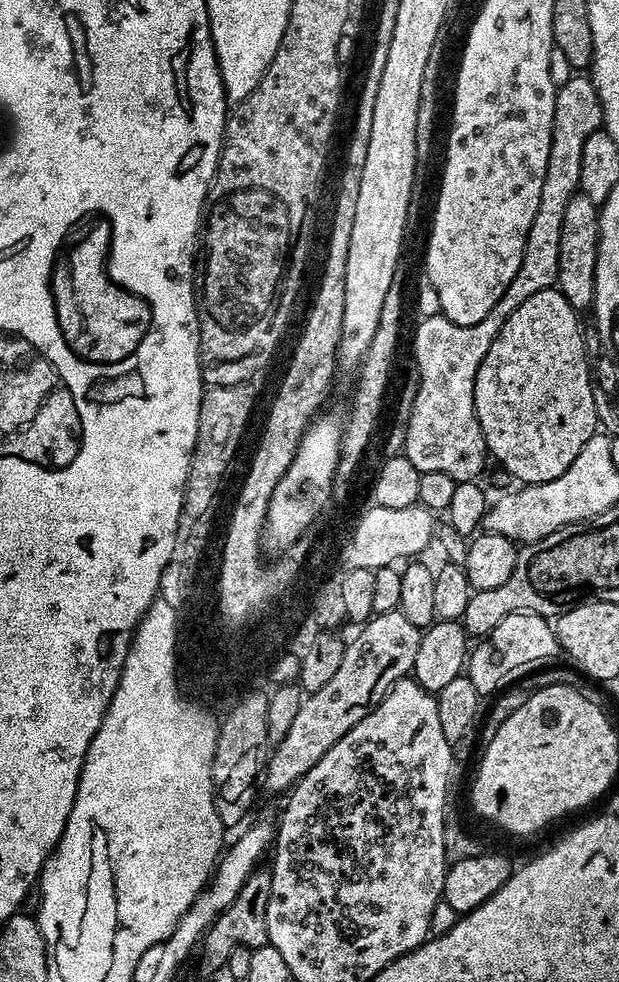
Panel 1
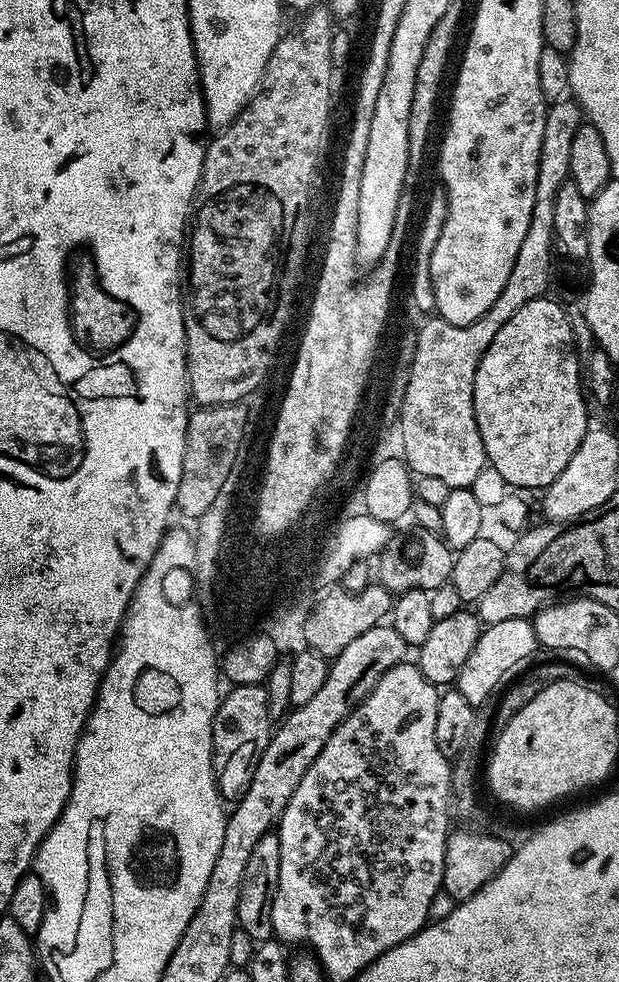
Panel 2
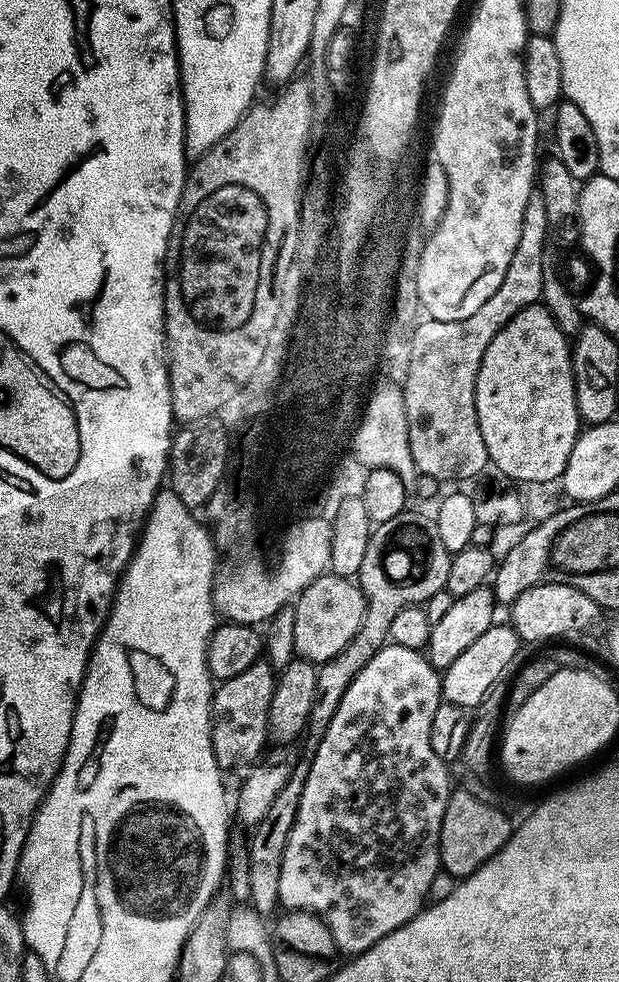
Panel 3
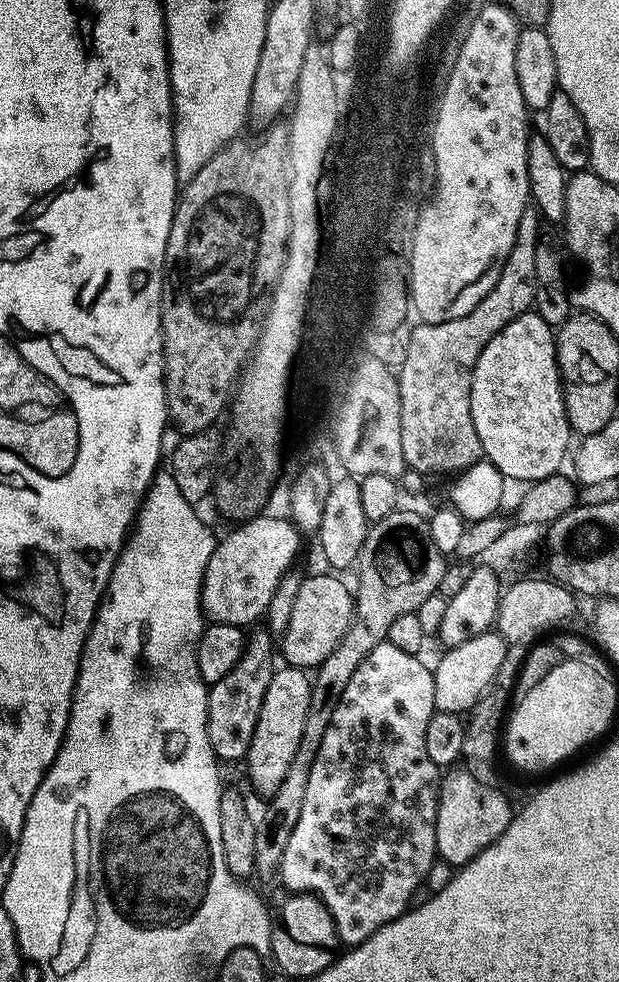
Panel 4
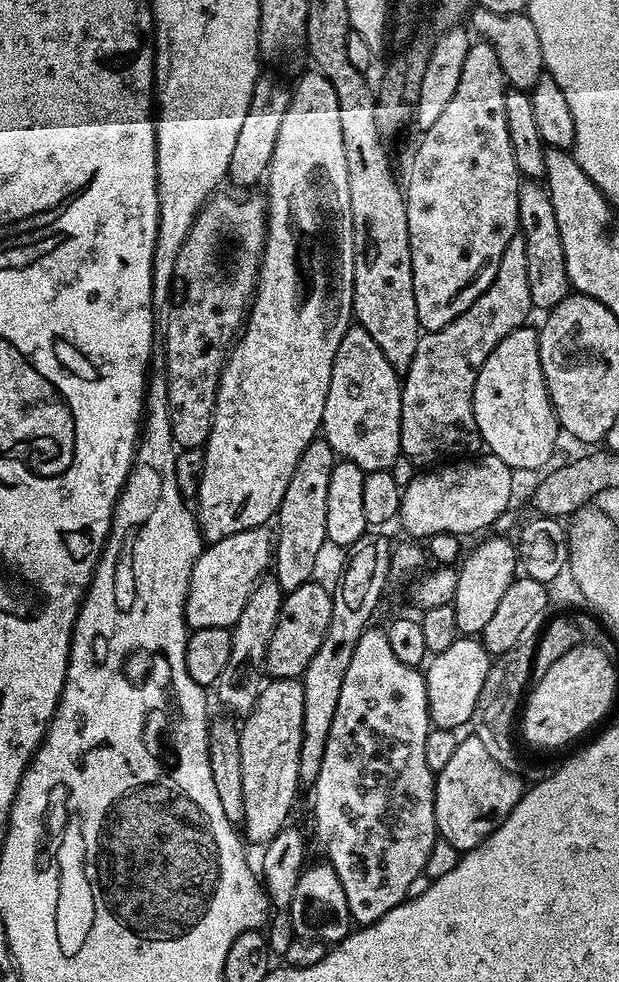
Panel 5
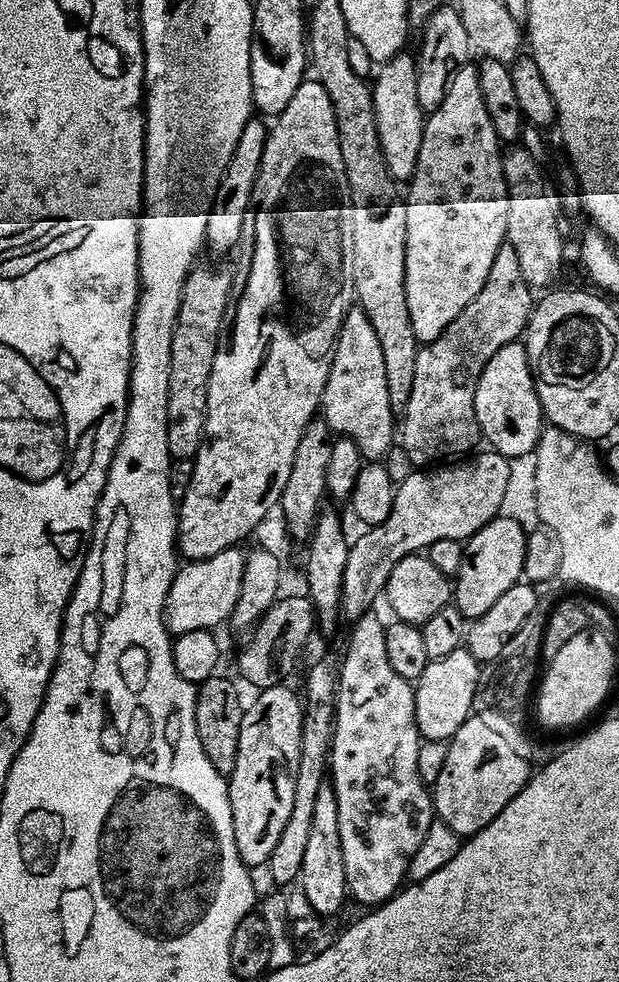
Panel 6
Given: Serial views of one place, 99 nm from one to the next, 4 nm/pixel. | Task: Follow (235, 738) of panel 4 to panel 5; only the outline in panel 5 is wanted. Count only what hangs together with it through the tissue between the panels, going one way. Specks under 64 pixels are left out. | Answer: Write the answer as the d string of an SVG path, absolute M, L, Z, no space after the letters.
M275 578L261 579L260 583L252 589L250 598L246 602L245 609L238 618L238 622L232 625L230 631L232 634L232 645L230 646L230 662L226 662L226 670L222 670L220 681L214 685L214 696L221 700L229 708L231 715L236 718L247 717L252 707L258 702L260 691L264 689L266 683L266 650L270 646L270 637L274 634L274 626L278 626L280 617L280 607L284 601L285 593L281 592L278 582Z

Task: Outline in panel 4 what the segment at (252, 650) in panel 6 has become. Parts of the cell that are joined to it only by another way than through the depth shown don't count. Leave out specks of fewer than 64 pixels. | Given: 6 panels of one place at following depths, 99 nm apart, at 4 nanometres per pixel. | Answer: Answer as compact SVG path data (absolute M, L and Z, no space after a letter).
M339 575L304 576L294 597L294 606L290 610L290 620L286 630L278 640L278 652L284 655L283 663L290 668L315 670L338 646L346 634L348 625L354 619L354 596L339 580Z

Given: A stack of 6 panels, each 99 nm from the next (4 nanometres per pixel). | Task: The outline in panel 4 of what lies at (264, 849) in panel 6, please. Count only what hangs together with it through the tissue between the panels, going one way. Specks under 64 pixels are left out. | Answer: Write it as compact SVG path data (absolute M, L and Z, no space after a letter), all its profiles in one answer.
M280 666L273 671L270 690L266 690L266 698L262 698L258 726L254 726L246 757L248 776L253 786L266 798L279 791L290 762L294 762L294 754L298 754L298 742L302 742L302 726L306 726L311 693L312 680L305 669Z

